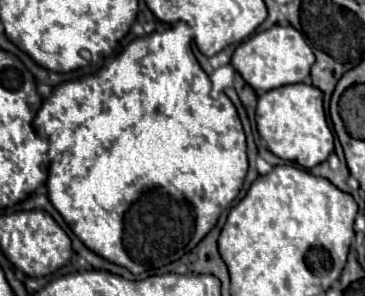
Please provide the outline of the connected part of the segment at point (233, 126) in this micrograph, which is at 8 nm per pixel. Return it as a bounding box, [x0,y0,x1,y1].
[34,21,248,275]

